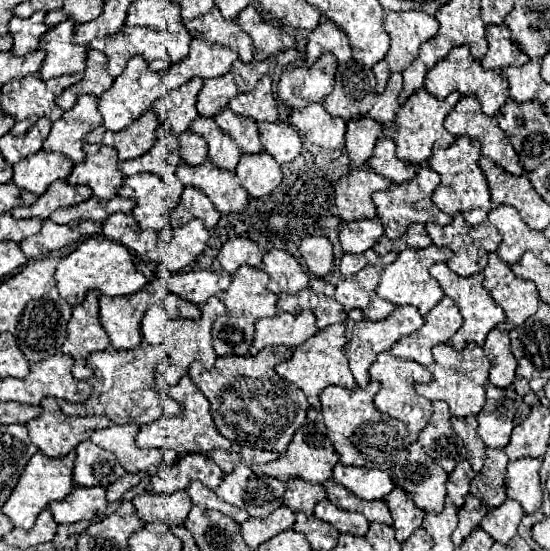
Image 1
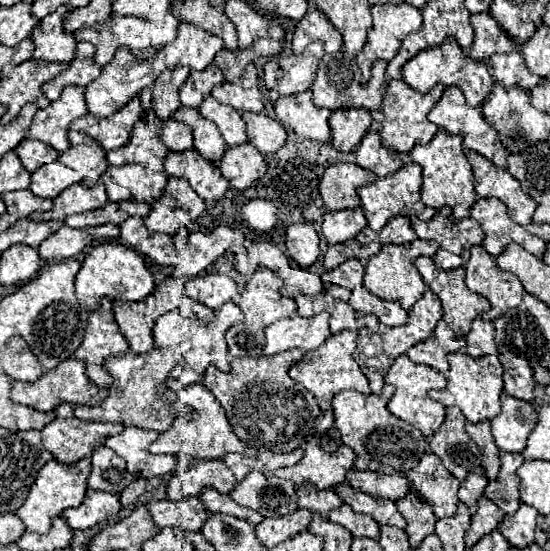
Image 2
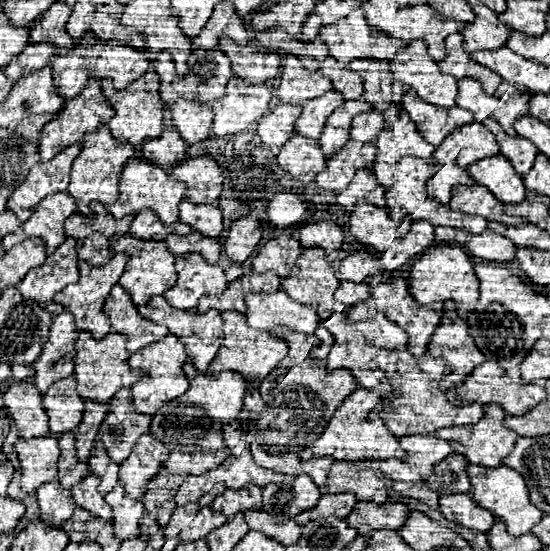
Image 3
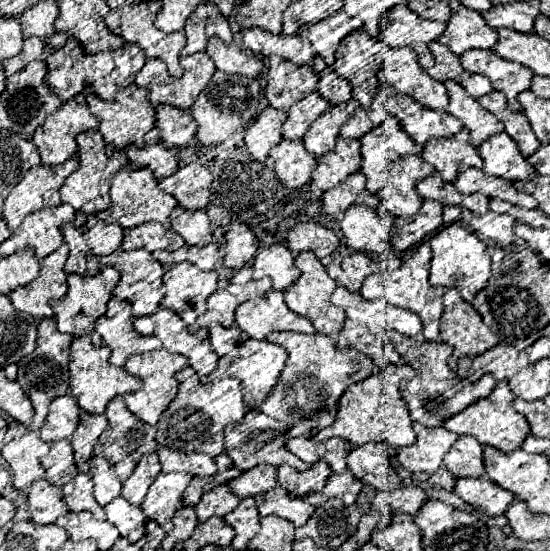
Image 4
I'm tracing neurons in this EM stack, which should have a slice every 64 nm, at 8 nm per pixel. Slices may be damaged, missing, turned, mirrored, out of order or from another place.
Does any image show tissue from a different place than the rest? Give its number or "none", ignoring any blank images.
none

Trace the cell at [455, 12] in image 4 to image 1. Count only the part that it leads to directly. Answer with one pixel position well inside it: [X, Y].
[63, 57]

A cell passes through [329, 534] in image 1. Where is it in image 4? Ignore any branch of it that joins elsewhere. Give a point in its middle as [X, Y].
[244, 521]

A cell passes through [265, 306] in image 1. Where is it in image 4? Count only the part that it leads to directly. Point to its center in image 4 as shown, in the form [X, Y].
[309, 296]

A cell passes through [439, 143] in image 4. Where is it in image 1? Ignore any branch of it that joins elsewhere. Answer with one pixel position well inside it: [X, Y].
[100, 170]

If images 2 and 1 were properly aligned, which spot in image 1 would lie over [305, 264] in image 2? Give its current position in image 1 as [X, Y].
[321, 271]

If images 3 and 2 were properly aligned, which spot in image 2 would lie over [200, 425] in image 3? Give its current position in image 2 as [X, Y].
[375, 444]

